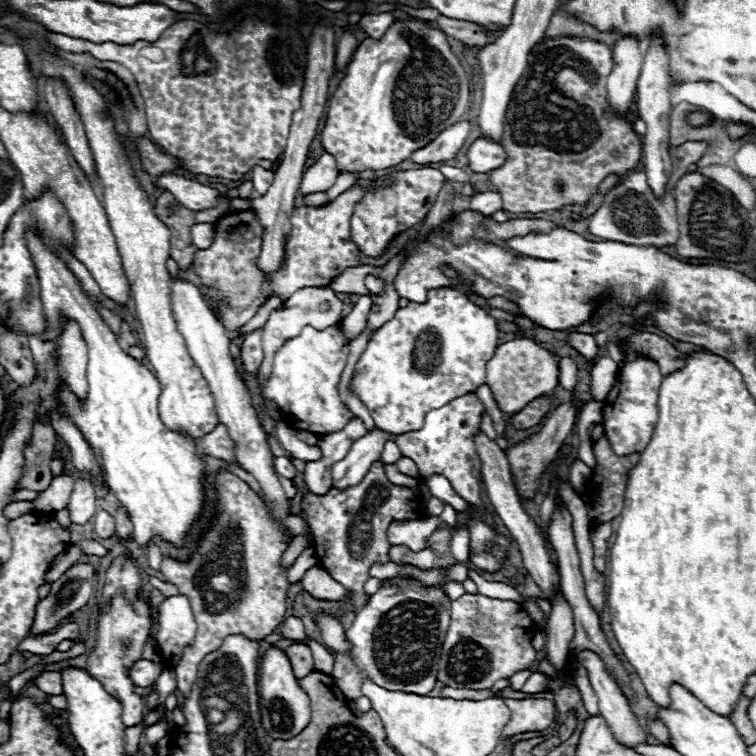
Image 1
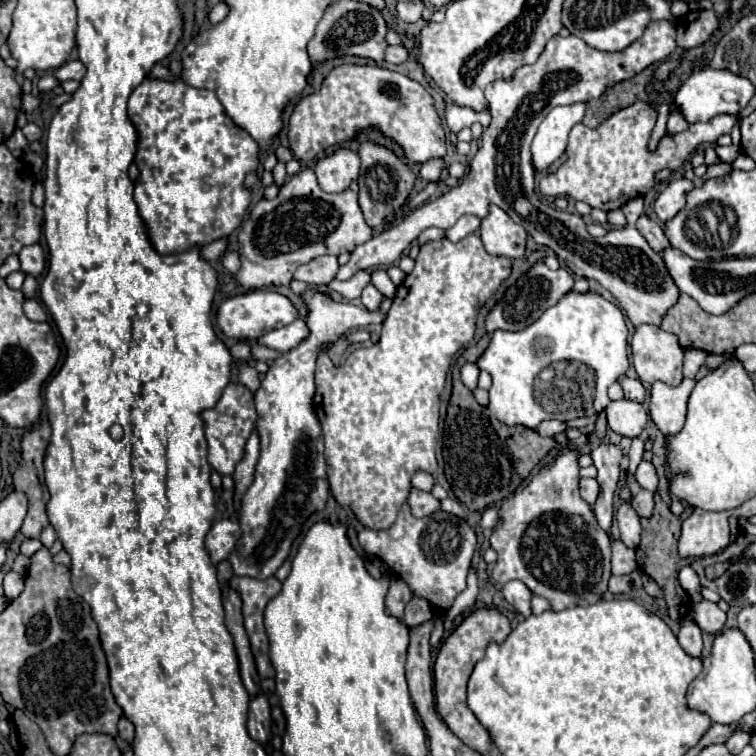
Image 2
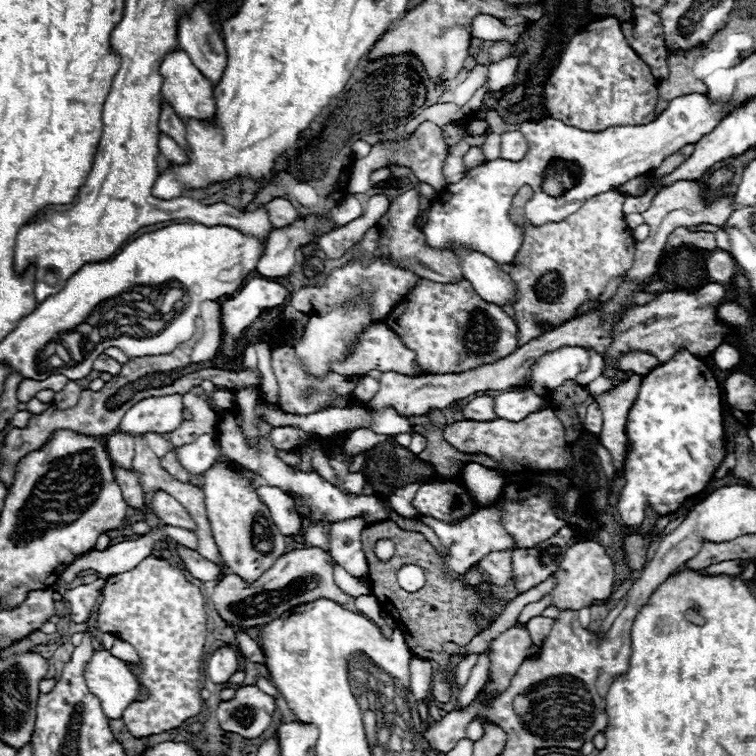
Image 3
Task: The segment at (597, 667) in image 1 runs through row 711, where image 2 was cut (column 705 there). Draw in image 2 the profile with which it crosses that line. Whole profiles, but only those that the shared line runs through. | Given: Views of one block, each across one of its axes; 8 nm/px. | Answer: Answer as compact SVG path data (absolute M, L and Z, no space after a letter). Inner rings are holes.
M700 600L694 604L692 608L692 616L696 620L696 624L710 634L716 634L724 628L726 624L726 612L722 612L718 608L718 604L710 602L710 600Z

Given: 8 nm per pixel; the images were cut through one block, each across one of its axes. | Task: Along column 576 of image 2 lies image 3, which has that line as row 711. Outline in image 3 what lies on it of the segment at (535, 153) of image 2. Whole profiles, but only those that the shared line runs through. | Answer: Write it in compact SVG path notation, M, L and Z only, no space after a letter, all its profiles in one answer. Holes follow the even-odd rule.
M106 648L92 652L90 662L84 664L84 680L108 718L120 718L126 706L140 696L136 676Z

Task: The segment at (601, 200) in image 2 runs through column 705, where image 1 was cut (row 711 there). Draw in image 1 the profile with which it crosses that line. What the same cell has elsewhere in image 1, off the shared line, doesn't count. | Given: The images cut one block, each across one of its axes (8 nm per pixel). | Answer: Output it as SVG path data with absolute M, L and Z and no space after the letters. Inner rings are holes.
M124 554L116 556L110 568L106 570L102 600L100 600L96 644L88 652L88 662L86 662L86 672L94 676L102 684L102 688L124 706L122 708L124 726L136 726L144 718L144 700L134 692L134 684L130 680L128 670L132 668L134 662L142 660L142 652L148 636L156 638L158 634L158 618L154 618L152 606L138 596L142 586L144 586L144 580L138 568L132 564L132 560L128 560Z

